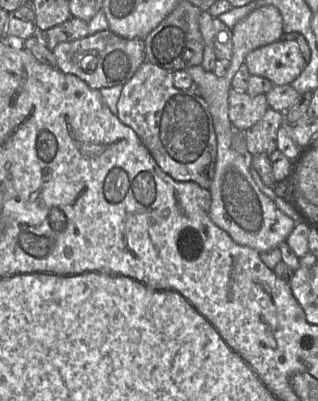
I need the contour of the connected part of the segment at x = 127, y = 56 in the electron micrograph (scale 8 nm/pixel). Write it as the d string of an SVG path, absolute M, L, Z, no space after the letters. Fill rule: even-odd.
M103 30L84 38L61 42L53 49L56 68L73 74L91 88L100 90L126 84L142 63L146 61L144 40L126 39L110 30Z

